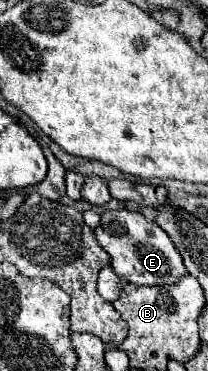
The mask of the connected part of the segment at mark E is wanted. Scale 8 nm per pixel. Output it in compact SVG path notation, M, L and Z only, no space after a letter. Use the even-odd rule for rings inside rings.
M117 209L117 211L105 211L101 215L101 223L95 229L95 237L99 245L111 255L111 267L113 271L127 279L133 285L171 285L175 283L183 273L185 265L175 249L169 235L155 225L153 221L145 219L141 213Z

